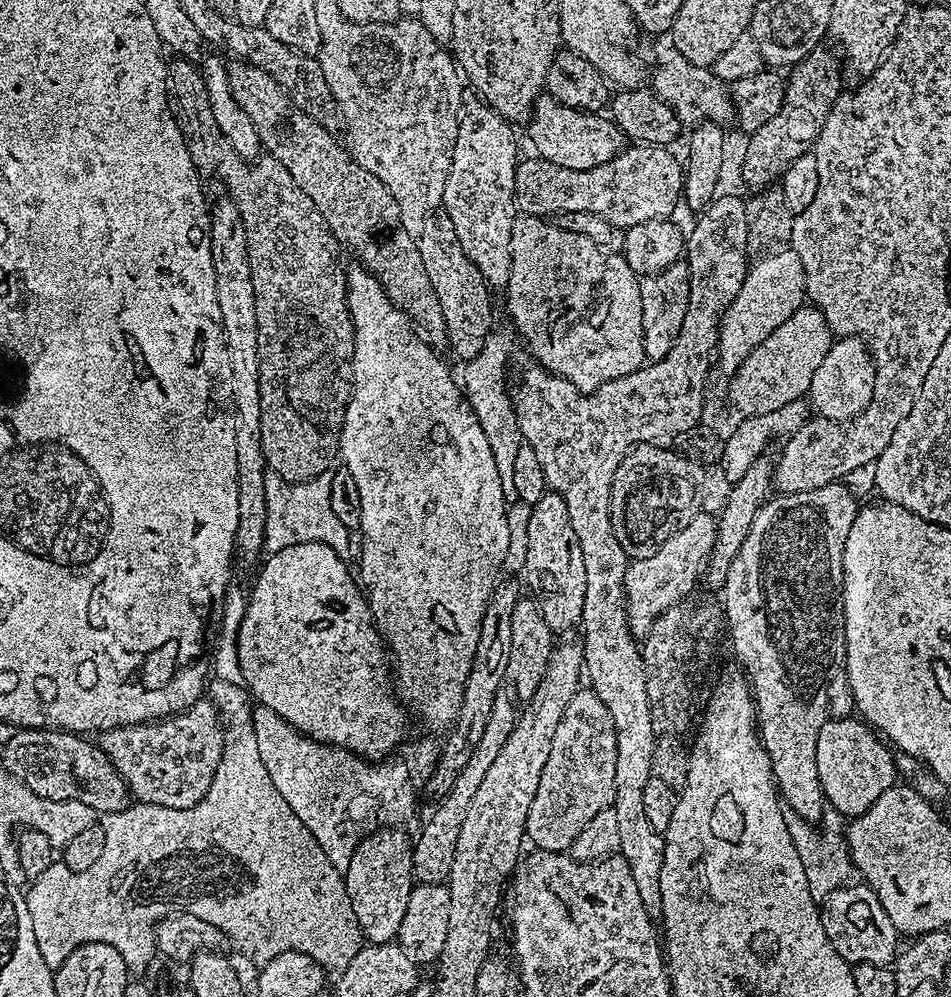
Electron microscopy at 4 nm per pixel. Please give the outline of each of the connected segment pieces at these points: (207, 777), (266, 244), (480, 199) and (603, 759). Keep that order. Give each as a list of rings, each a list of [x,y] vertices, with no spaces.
[[[201,698],[191,708],[161,719],[151,726],[131,724],[129,728],[103,733],[102,747],[110,762],[116,767],[117,774],[122,777],[131,795],[139,803],[186,810],[202,802],[206,790],[210,790],[210,782],[218,770],[218,762],[224,753],[224,733],[224,726],[216,705],[211,699]]]
[[[176,58],[173,61],[168,64],[170,96],[174,101],[174,112],[178,117],[180,130],[184,133],[185,140],[188,141],[188,149],[192,155],[192,160],[195,162],[197,169],[217,168],[220,171],[220,176],[224,179],[225,186],[232,191],[229,192],[230,199],[238,206],[240,217],[244,222],[244,228],[248,231],[248,257],[250,258],[250,270],[254,278],[254,298],[256,299],[256,313],[258,314],[258,358],[260,359],[258,374],[260,375],[262,450],[264,451],[264,461],[268,463],[271,471],[280,474],[288,484],[302,484],[308,478],[323,477],[325,475],[323,472],[332,463],[337,463],[340,455],[340,431],[344,425],[346,406],[348,405],[348,399],[352,396],[353,389],[352,355],[354,354],[354,325],[352,325],[352,319],[348,313],[348,272],[346,268],[340,265],[340,260],[336,257],[336,248],[338,249],[336,237],[333,236],[332,231],[326,226],[322,214],[318,214],[314,202],[310,202],[310,198],[306,198],[306,194],[302,194],[302,190],[298,190],[294,178],[290,178],[290,170],[286,170],[286,166],[282,166],[282,162],[278,162],[273,156],[267,154],[261,155],[255,162],[241,160],[238,154],[234,154],[234,150],[228,145],[223,134],[218,130],[218,122],[214,122],[214,114],[210,110],[210,102],[206,94],[206,82],[204,81],[203,71],[197,65],[195,68],[192,65],[195,63],[191,59]]]
[[[472,94],[462,104],[463,115],[458,126],[458,138],[454,142],[454,158],[450,166],[450,174],[446,178],[444,203],[442,210],[454,222],[454,234],[458,234],[458,242],[462,250],[478,266],[482,278],[489,289],[507,289],[512,279],[512,231],[518,223],[516,206],[516,136],[512,133],[513,125],[506,118],[489,108],[481,97]]]
[[[591,690],[576,691],[574,698],[570,698],[570,706],[566,706],[566,714],[562,714],[562,722],[558,722],[550,758],[546,758],[542,778],[538,778],[538,794],[534,794],[534,802],[530,802],[526,836],[531,843],[532,840],[536,843],[535,847],[539,851],[567,853],[572,847],[574,838],[578,838],[578,834],[586,830],[586,826],[592,819],[604,808],[612,806],[616,801],[615,761],[616,731],[602,698],[598,698],[598,694]]]

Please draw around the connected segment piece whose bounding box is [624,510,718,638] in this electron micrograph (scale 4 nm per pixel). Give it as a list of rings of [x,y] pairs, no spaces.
[[[705,510],[697,511],[694,518],[690,518],[690,522],[686,522],[686,526],[682,526],[682,530],[678,530],[678,534],[674,534],[662,542],[662,546],[658,550],[658,554],[650,554],[650,558],[642,558],[641,560],[634,560],[629,563],[628,569],[626,570],[626,578],[624,579],[624,590],[628,598],[628,624],[632,627],[632,635],[637,638],[643,638],[648,635],[649,630],[652,629],[652,624],[656,621],[661,614],[665,612],[667,608],[673,608],[674,605],[681,603],[690,592],[694,591],[696,588],[696,583],[702,580],[702,577],[706,572],[706,565],[708,562],[708,557],[712,555],[712,548],[716,545],[716,524],[717,517],[715,515],[711,516],[710,513],[704,512]]]

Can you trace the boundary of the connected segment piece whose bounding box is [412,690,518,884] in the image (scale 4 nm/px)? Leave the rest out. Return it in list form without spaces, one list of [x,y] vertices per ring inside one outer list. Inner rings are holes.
[[[502,690],[498,698],[494,698],[494,706],[490,709],[490,718],[486,721],[486,731],[482,733],[482,738],[478,741],[478,746],[474,746],[474,754],[470,754],[470,762],[462,766],[462,774],[454,782],[452,792],[446,794],[443,801],[435,805],[434,813],[428,820],[428,825],[417,834],[416,840],[412,844],[412,875],[421,884],[441,884],[447,881],[450,870],[454,866],[454,850],[458,846],[458,834],[462,834],[462,821],[466,819],[466,814],[470,810],[470,802],[474,799],[474,794],[478,786],[482,786],[482,778],[486,778],[486,770],[494,763],[494,758],[498,758],[502,746],[510,738],[518,719],[517,701],[513,693]]]

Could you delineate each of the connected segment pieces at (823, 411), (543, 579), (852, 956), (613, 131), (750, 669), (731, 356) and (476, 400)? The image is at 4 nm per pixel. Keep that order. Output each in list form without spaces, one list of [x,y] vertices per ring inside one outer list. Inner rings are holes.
[[[841,336],[822,358],[822,366],[818,366],[814,378],[810,382],[807,399],[811,407],[828,422],[847,422],[853,420],[866,406],[870,406],[870,398],[874,394],[874,374],[876,364],[868,345],[858,336]]]
[[[551,490],[545,492],[543,498],[532,505],[529,549],[526,550],[524,568],[532,579],[533,586],[536,587],[534,596],[550,630],[554,634],[560,634],[560,632],[570,631],[571,628],[579,629],[584,619],[584,603],[586,602],[586,566],[582,562],[582,546],[578,546],[578,537],[574,534],[574,526],[570,522],[570,510],[566,510],[566,502],[557,492]]]
[[[863,882],[845,883],[835,888],[822,902],[820,921],[826,938],[830,938],[830,946],[842,954],[847,964],[887,964],[891,965],[898,955],[896,940],[898,933],[894,922],[890,922],[890,914],[882,910],[882,902],[878,902],[878,894]]]
[[[547,94],[537,100],[528,126],[532,144],[536,147],[535,155],[566,170],[594,170],[594,166],[610,162],[626,147],[624,131],[607,115],[579,112],[577,108],[562,106],[562,102]]]
[[[843,483],[827,484],[818,490],[799,492],[798,494],[776,494],[760,507],[754,522],[750,526],[750,534],[746,534],[746,542],[738,550],[730,570],[726,574],[722,585],[724,600],[722,599],[722,612],[726,617],[727,635],[732,635],[732,648],[740,658],[739,667],[742,669],[749,688],[752,689],[752,701],[756,704],[756,722],[760,740],[764,743],[766,754],[772,763],[772,779],[776,781],[776,791],[782,797],[787,811],[791,815],[802,818],[812,826],[819,825],[826,815],[826,801],[822,782],[818,778],[818,734],[822,726],[829,720],[828,714],[828,677],[832,664],[832,643],[838,640],[838,589],[842,584],[844,567],[844,547],[846,538],[850,534],[850,526],[854,526],[854,518],[858,511],[857,497],[851,488]]]
[[[791,250],[772,252],[748,269],[738,294],[727,301],[720,317],[720,347],[718,368],[727,374],[735,373],[756,345],[761,344],[790,314],[805,303],[804,271],[798,254]]]
[[[493,334],[488,337],[486,346],[482,348],[474,357],[467,361],[464,367],[464,380],[462,376],[462,391],[468,397],[468,404],[474,410],[482,430],[486,430],[486,438],[490,442],[490,450],[494,450],[494,466],[498,466],[498,478],[502,478],[502,494],[505,501],[512,502],[516,500],[516,491],[514,490],[514,462],[518,462],[518,450],[522,443],[520,434],[519,420],[516,417],[516,411],[512,407],[512,393],[510,391],[510,380],[508,384],[508,344],[499,334]]]

